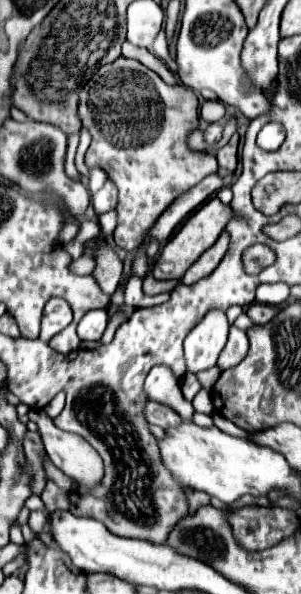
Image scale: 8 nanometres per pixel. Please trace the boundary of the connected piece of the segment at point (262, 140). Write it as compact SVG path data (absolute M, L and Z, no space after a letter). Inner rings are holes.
M270 122L259 131L256 143L264 151L278 149L285 139L285 130L280 123Z

